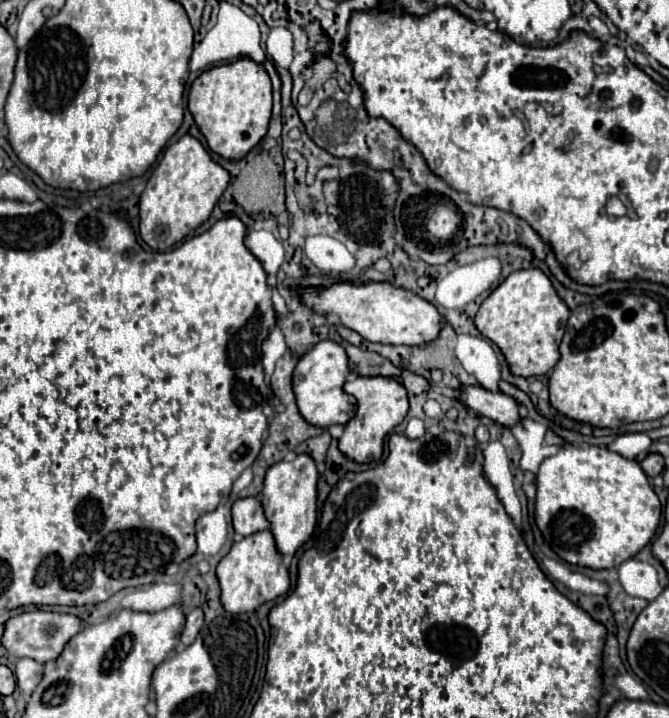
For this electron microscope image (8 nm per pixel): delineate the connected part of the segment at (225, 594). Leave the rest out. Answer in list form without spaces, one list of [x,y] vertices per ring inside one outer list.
[[[270,529],[236,541],[230,553],[218,563],[216,575],[222,587],[222,605],[228,613],[256,611],[262,603],[286,595],[290,589],[290,573],[288,567],[282,563],[282,553],[278,551]]]

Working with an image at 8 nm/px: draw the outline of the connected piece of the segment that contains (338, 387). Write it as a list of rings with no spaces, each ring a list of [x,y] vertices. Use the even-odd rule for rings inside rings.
[[[320,341],[316,343],[296,365],[294,369],[294,393],[296,393],[296,403],[300,415],[318,427],[330,427],[334,423],[348,423],[350,417],[356,413],[356,401],[352,395],[344,393],[342,385],[346,381],[346,375],[350,373],[348,369],[348,355],[344,347],[336,341]]]

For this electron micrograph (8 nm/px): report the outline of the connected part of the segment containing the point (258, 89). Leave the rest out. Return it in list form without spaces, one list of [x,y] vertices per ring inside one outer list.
[[[252,59],[218,65],[194,79],[188,93],[188,109],[212,151],[226,159],[242,159],[268,131],[272,111],[272,85],[264,65]]]

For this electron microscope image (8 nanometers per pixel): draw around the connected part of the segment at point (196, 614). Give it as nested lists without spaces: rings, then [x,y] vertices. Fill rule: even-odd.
[[[194,607],[194,609],[186,615],[186,625],[184,625],[184,631],[182,631],[182,635],[180,635],[180,641],[182,641],[184,645],[190,645],[190,643],[196,639],[196,635],[198,635],[198,631],[200,631],[202,625],[204,625],[204,611],[202,611],[200,607]]]

